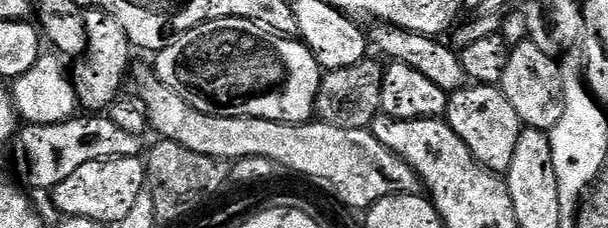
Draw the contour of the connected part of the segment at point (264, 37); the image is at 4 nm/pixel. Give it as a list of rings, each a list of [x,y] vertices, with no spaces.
[[[249,19],[199,23],[194,29],[179,32],[158,52],[155,59],[156,76],[167,87],[174,89],[186,105],[198,109],[198,113],[218,117],[258,117],[279,123],[306,123],[313,118],[316,110],[322,68],[317,65],[310,49],[295,38],[278,35]]]

